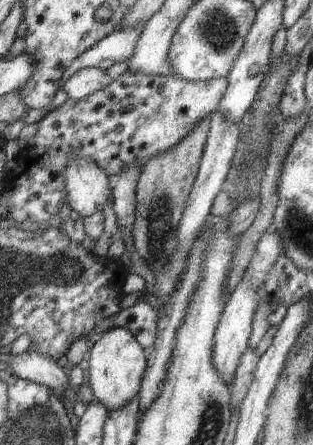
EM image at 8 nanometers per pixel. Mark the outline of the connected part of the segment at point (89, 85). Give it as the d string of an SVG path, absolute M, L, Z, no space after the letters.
M123 61L122 63L115 63L105 70L97 68L81 69L67 79L62 89L69 98L81 101L89 95L95 95L99 89L103 89L109 83L117 81L128 70L129 65L129 61Z

